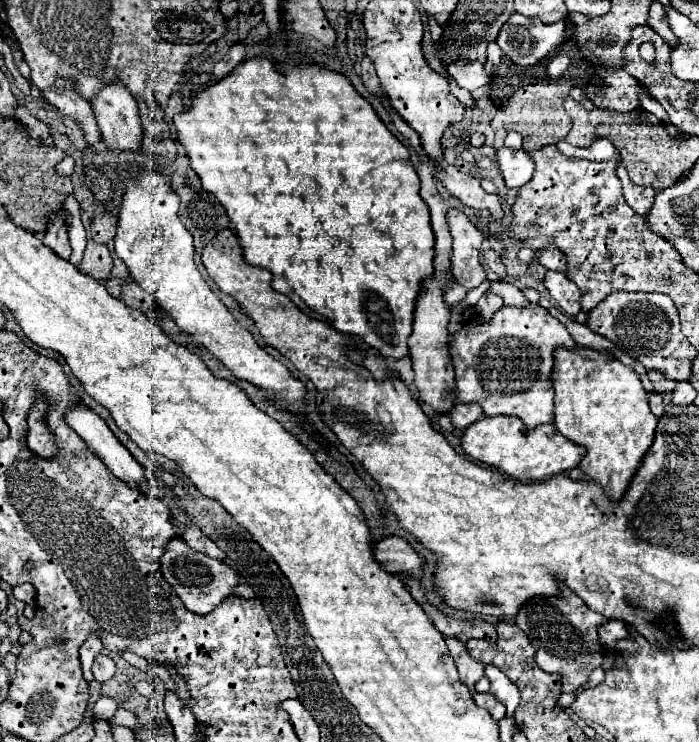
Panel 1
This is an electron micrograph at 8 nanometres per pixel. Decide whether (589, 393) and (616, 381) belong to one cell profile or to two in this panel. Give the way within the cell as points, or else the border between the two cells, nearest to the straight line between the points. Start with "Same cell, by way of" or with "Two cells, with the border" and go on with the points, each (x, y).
Same cell, by way of (601, 386)

